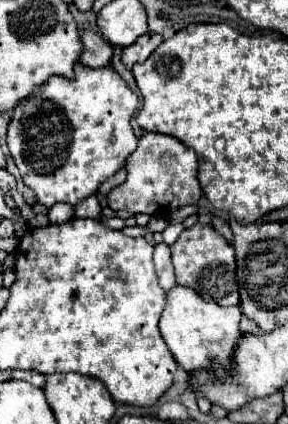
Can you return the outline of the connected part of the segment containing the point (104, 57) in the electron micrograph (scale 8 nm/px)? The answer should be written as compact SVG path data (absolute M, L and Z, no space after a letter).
M82 30L80 32L80 42L82 42L82 54L80 54L80 62L84 66L90 68L98 68L98 66L108 66L110 58L112 58L112 46L96 32L92 30Z

